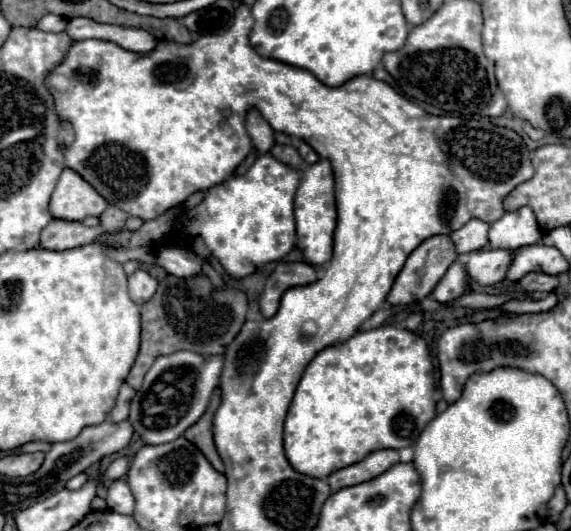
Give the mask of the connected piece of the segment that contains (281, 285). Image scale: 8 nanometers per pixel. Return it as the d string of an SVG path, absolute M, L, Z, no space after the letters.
M278 262L274 272L268 276L264 284L264 292L260 296L260 312L264 318L272 318L278 310L280 298L288 288L304 286L316 282L316 272L306 262Z

